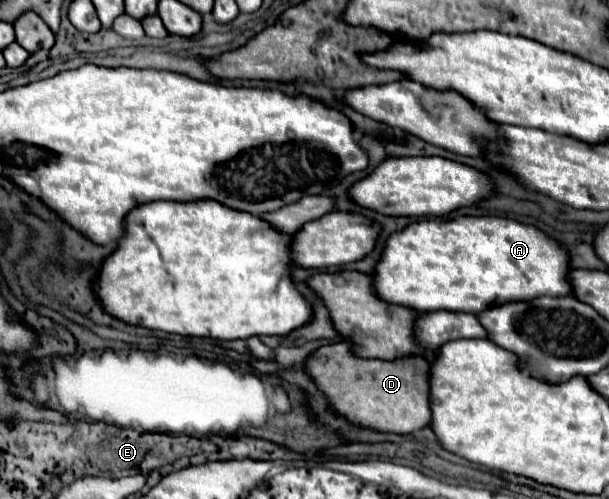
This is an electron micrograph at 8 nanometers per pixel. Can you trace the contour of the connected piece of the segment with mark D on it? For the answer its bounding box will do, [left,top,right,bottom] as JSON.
[305,340,431,434]

